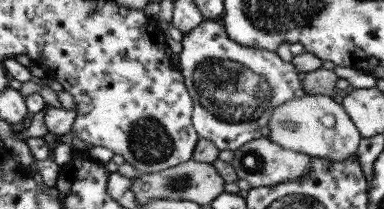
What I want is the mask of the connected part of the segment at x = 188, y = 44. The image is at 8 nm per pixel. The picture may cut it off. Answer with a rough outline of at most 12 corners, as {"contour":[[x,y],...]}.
{"contour":[[203,19],[179,42],[192,127],[218,151],[306,94],[275,51]]}

